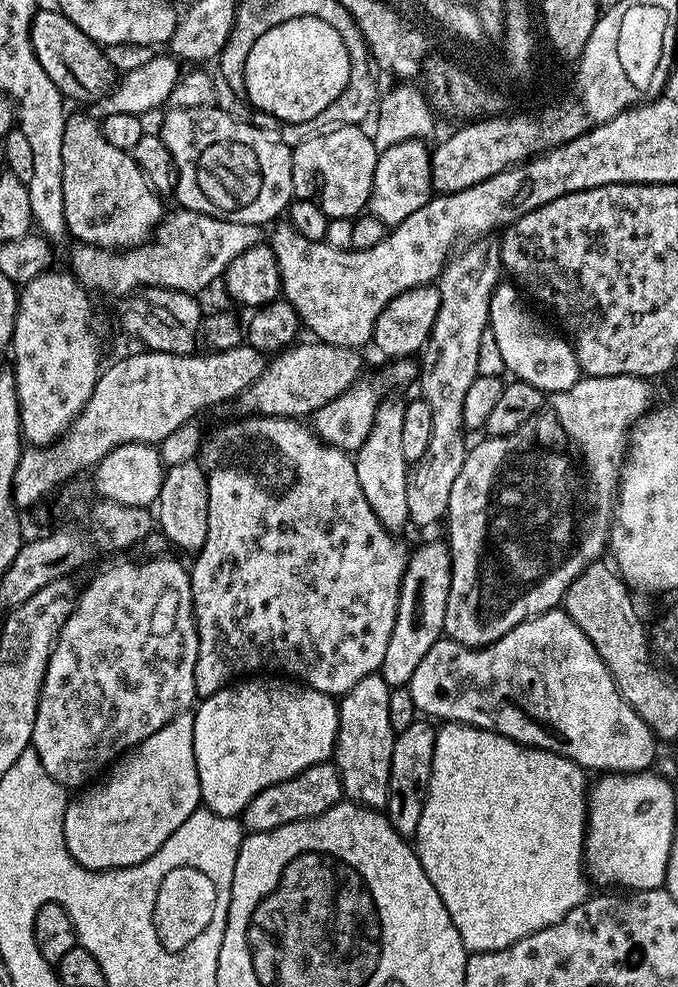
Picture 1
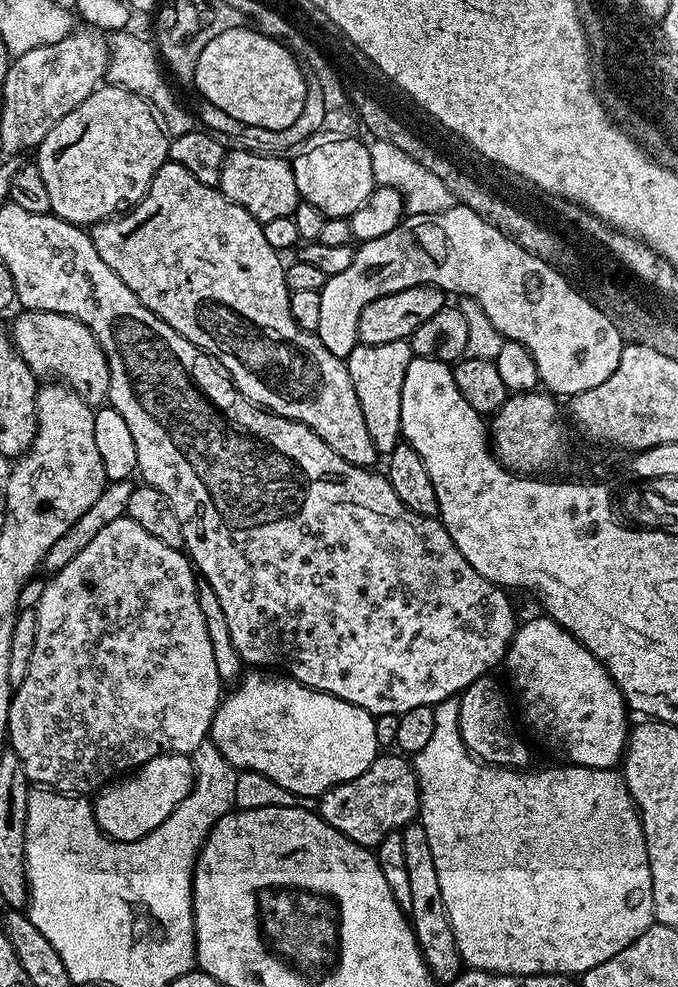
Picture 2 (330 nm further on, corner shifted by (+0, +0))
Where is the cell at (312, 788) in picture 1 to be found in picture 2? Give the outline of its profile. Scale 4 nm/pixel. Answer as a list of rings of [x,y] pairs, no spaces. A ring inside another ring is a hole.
[[[400,754],[395,755],[377,755],[371,766],[362,774],[358,774],[358,778],[354,778],[350,782],[342,782],[338,786],[326,790],[318,798],[318,804],[320,804],[318,815],[327,824],[334,826],[334,830],[338,830],[346,838],[350,838],[354,843],[360,844],[364,848],[375,849],[376,845],[381,844],[390,833],[400,832],[419,817],[420,787],[416,771],[412,769],[411,759]]]

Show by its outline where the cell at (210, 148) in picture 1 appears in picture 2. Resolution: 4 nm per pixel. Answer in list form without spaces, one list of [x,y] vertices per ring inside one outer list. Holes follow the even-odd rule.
[[[229,151],[224,157],[218,187],[223,196],[242,206],[261,224],[270,222],[270,218],[291,216],[297,204],[301,203],[291,163],[287,159],[279,160],[276,156],[263,156],[260,152]]]

